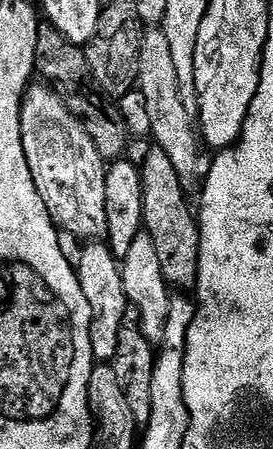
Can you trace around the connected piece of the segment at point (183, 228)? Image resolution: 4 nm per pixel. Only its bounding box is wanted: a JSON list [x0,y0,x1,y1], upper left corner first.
[139,145,200,289]

